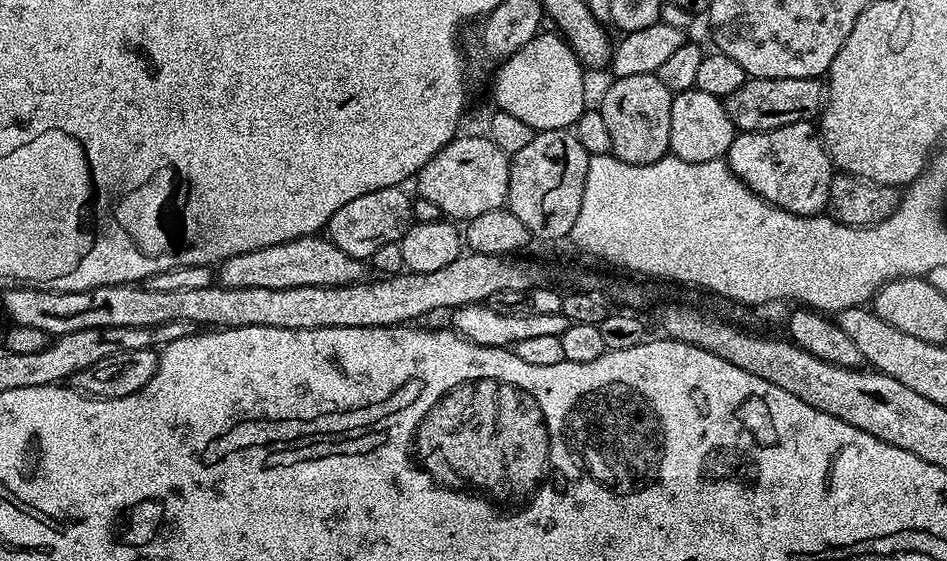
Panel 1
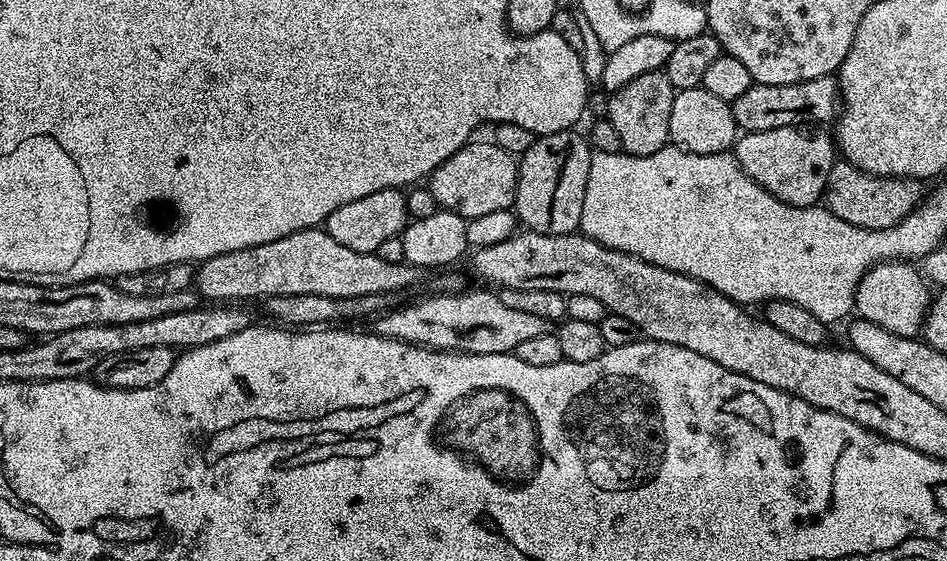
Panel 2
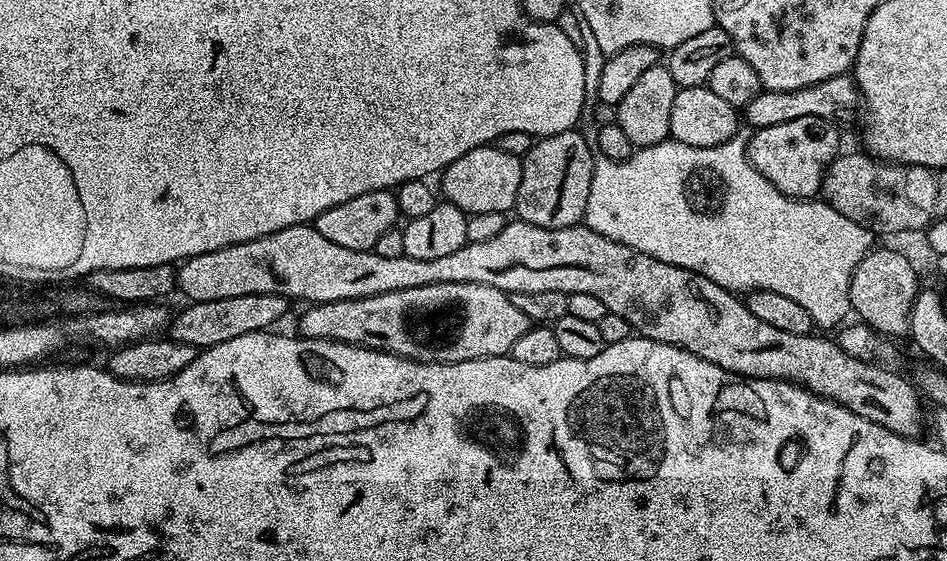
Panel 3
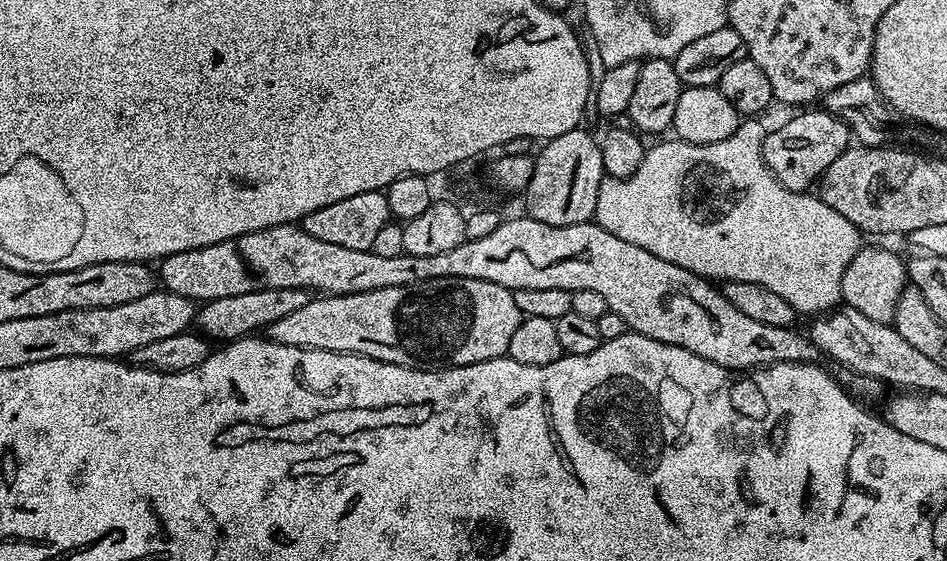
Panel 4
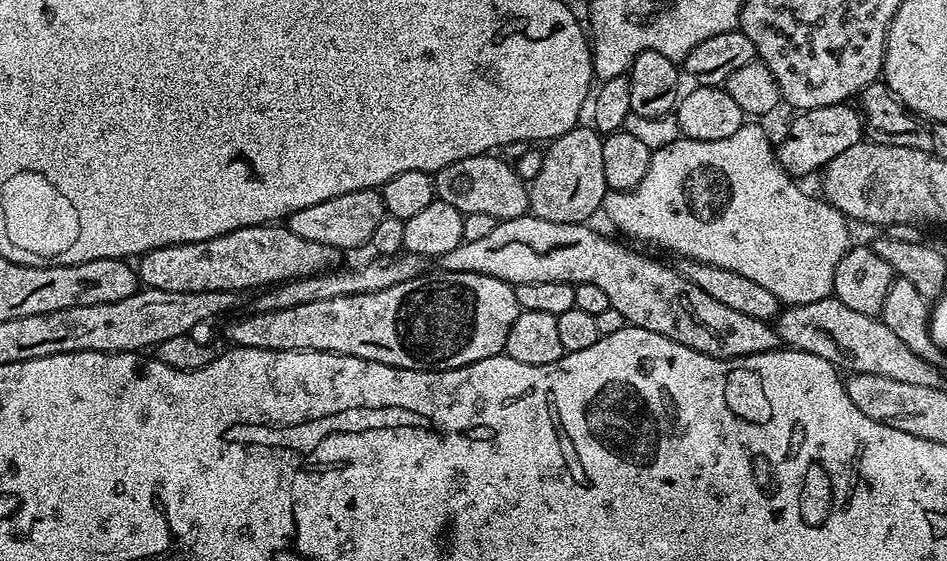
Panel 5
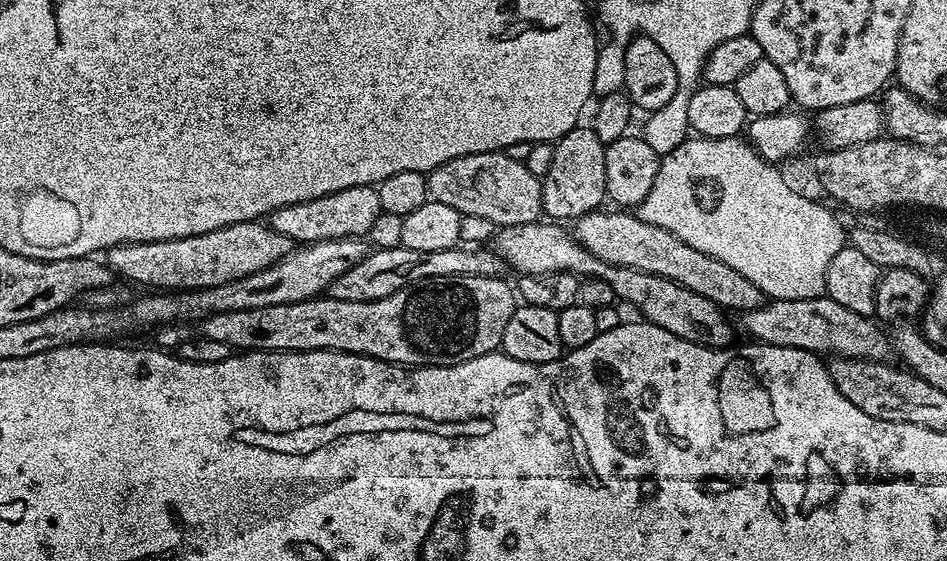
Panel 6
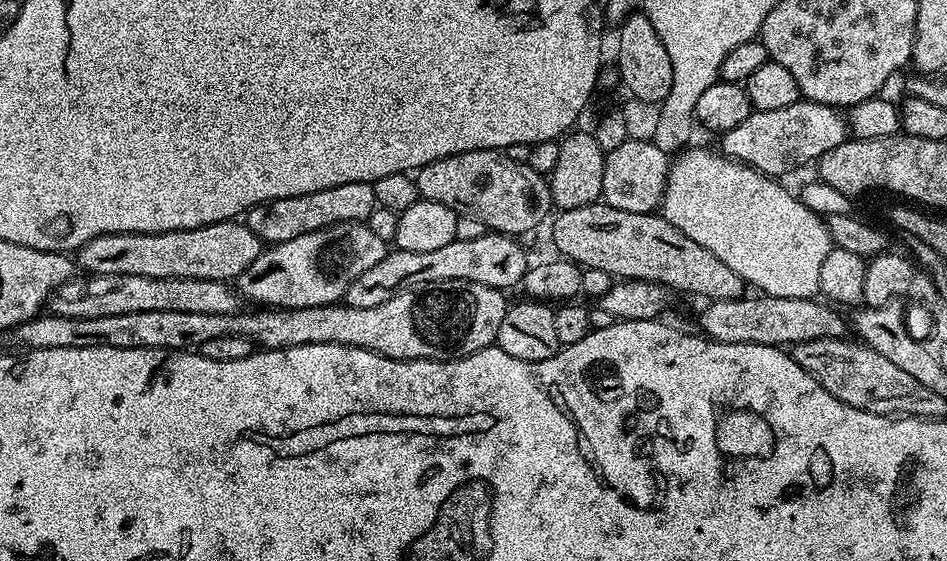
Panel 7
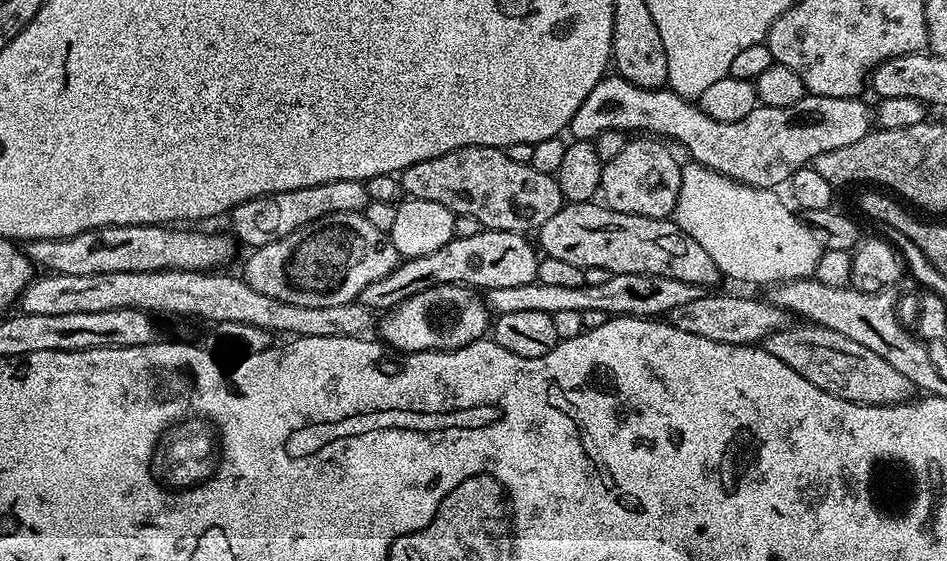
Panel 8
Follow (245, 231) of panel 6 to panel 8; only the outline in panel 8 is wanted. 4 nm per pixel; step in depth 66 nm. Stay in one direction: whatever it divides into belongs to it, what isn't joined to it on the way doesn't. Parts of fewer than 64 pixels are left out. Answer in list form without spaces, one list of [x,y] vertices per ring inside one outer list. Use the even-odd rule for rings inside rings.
[[[131,224],[92,228],[89,232],[74,234],[61,240],[30,240],[26,255],[33,265],[62,274],[94,274],[95,272],[153,272],[177,268],[207,272],[220,270],[232,260],[238,244],[231,235],[220,232],[187,232],[187,227],[168,227],[158,224]]]

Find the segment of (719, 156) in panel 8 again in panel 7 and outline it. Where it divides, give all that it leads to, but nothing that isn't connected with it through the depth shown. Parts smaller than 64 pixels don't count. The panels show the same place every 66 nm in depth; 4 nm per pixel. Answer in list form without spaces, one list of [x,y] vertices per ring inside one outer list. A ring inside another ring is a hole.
[[[798,99],[790,106],[782,106],[782,110],[762,110],[761,112],[753,111],[734,130],[723,133],[719,137],[719,151],[731,160],[739,160],[742,164],[748,164],[755,172],[760,172],[764,176],[773,178],[784,178],[787,172],[792,172],[795,168],[800,168],[803,164],[819,161],[826,150],[834,150],[846,139],[846,120],[842,115],[841,109],[832,108],[829,104],[819,104],[813,100]]]

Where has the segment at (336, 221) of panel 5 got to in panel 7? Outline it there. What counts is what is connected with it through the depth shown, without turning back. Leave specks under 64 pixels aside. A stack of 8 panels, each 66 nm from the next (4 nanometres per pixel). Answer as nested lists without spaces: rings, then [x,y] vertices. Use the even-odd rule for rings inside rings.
[[[346,182],[330,186],[330,190],[318,190],[314,194],[268,200],[264,204],[254,206],[246,213],[246,223],[258,239],[265,245],[271,246],[286,242],[290,238],[298,238],[298,234],[310,234],[331,224],[341,224],[351,220],[366,222],[377,206],[371,184]]]

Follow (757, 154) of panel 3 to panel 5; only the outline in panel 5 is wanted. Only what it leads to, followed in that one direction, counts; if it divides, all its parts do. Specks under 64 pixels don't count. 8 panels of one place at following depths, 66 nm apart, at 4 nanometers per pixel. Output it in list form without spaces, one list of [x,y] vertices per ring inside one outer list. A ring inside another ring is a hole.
[[[848,102],[834,106],[818,106],[808,112],[800,112],[797,117],[788,137],[775,149],[776,159],[793,178],[808,176],[811,172],[819,173],[830,161],[838,158],[842,150],[850,150],[850,146],[861,143],[865,135],[861,113]]]

